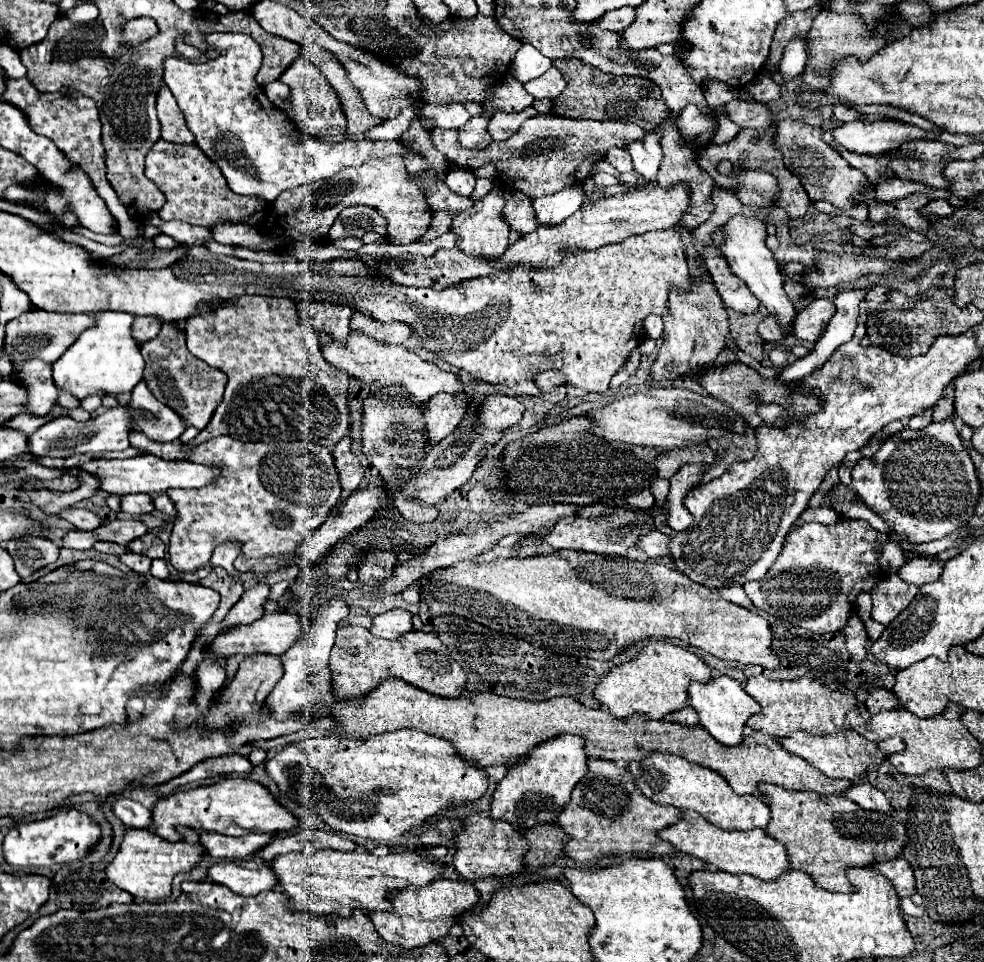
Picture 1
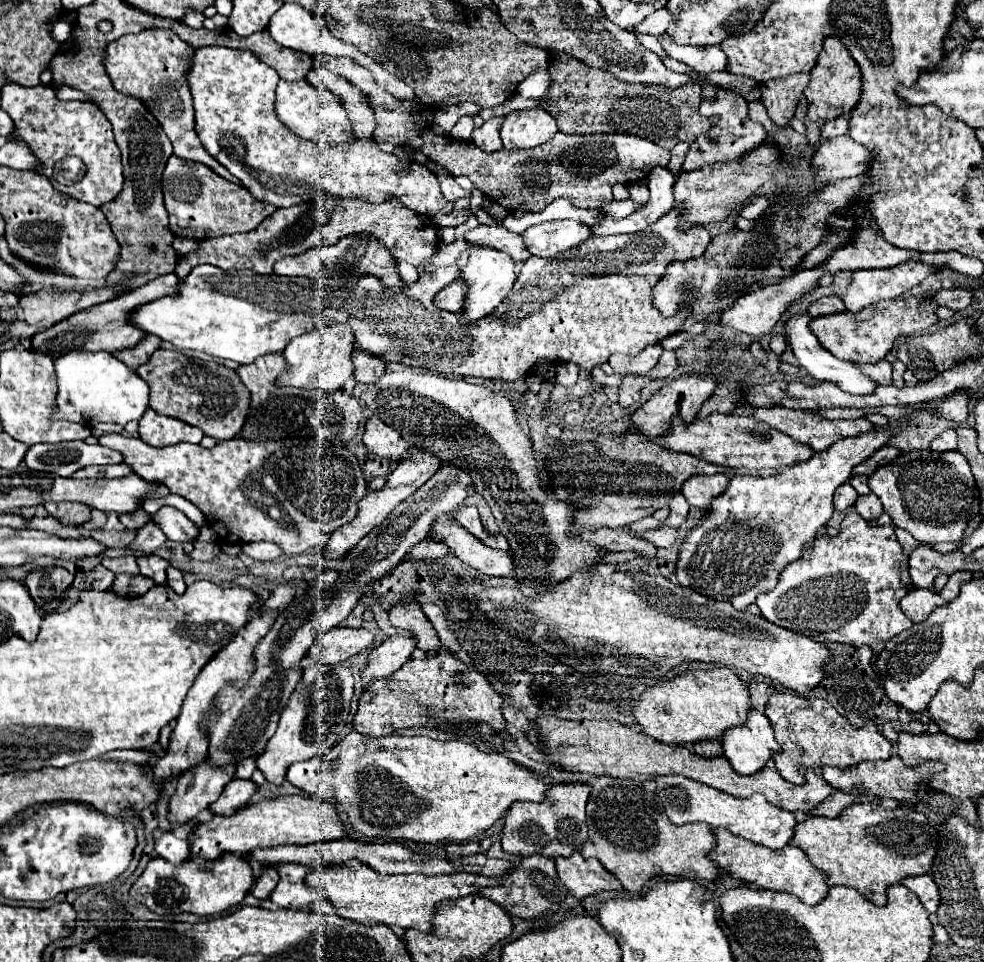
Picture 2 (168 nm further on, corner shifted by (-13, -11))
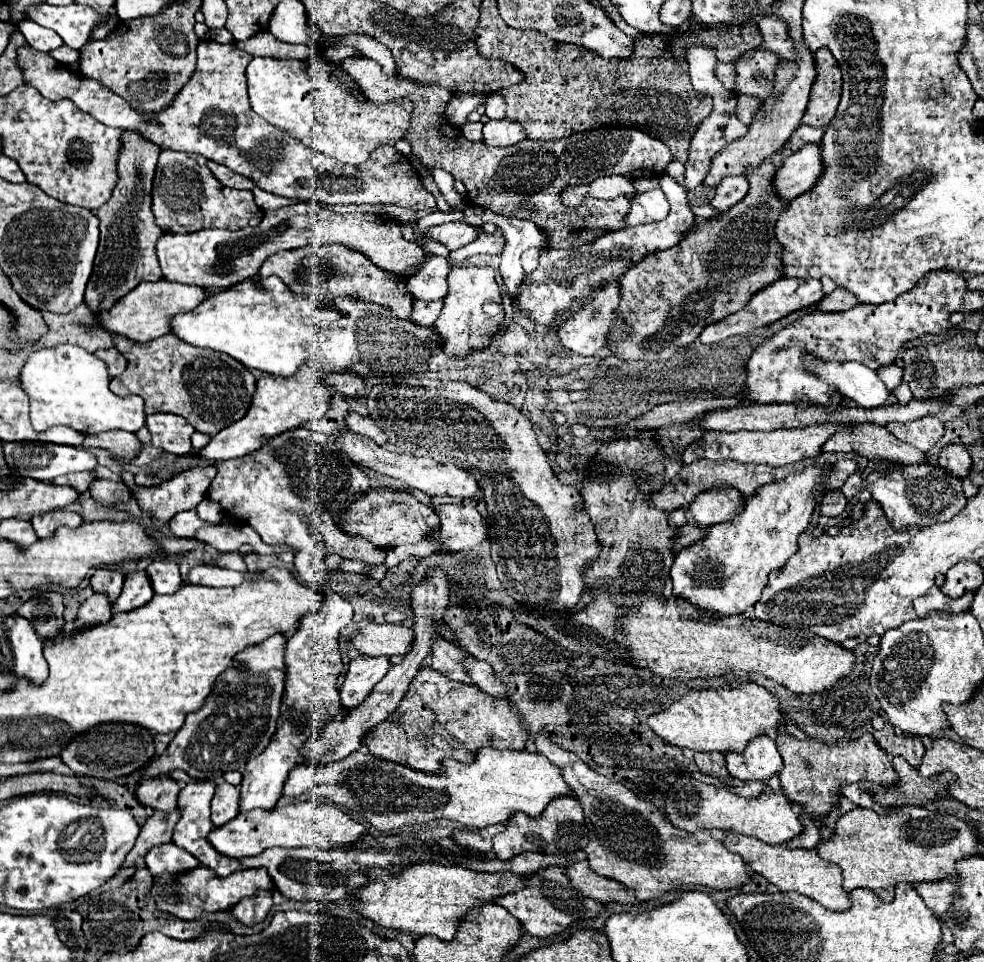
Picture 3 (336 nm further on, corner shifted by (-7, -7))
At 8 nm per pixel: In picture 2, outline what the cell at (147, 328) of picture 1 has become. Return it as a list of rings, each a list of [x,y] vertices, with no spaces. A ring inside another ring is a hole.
[[[149,335],[149,339],[141,341],[135,349],[125,349],[125,351],[113,353],[113,355],[115,355],[119,361],[123,361],[129,369],[137,369],[137,367],[143,365],[143,363],[153,355],[153,351],[159,349],[159,347],[161,347],[161,339],[157,339],[155,335]]]

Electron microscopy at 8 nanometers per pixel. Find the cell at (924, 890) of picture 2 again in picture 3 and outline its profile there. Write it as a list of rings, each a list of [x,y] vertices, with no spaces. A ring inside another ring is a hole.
[[[941,879],[941,881],[923,881],[923,883],[915,883],[913,885],[915,891],[923,897],[925,905],[935,911],[935,915],[943,915],[957,891],[957,883],[949,881],[949,879]]]

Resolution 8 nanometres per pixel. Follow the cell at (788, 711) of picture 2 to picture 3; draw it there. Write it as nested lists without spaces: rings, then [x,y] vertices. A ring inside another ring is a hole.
[[[781,727],[777,729],[775,745],[783,757],[783,769],[777,775],[787,799],[803,805],[803,809],[813,817],[829,815],[837,809],[837,793],[841,783],[875,781],[887,787],[897,781],[897,773],[891,765],[889,755],[877,745],[871,733],[865,733],[859,739],[839,739],[837,743],[827,743],[811,735],[805,735],[805,739],[797,739],[793,733],[787,731],[787,727]]]

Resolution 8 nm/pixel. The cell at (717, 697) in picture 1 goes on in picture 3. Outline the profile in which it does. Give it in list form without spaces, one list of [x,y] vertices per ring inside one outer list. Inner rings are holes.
[[[767,735],[753,737],[741,753],[729,751],[725,755],[725,763],[729,775],[741,781],[757,781],[757,779],[765,781],[771,775],[779,773],[783,767],[781,755],[773,739]]]

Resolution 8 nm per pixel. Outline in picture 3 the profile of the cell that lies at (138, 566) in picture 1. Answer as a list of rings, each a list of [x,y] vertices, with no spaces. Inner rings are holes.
[[[93,593],[79,609],[75,619],[75,629],[87,627],[91,623],[105,623],[113,617],[113,603],[105,593]]]

